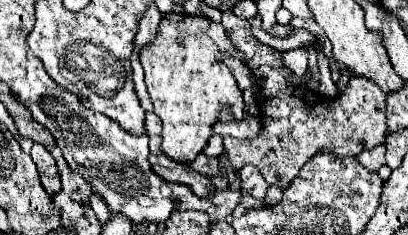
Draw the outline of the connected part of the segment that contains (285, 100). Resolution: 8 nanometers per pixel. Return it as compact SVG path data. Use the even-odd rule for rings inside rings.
M232 29L230 31L230 41L246 55L246 61L250 65L258 67L264 75L264 79L260 83L260 89L256 93L256 105L260 109L260 121L262 121L260 135L254 137L254 139L224 137L224 147L228 151L228 159L230 159L234 169L242 169L246 163L252 163L260 169L260 173L264 175L268 185L288 187L290 181L304 167L304 163L308 159L312 159L312 155L316 155L316 151L332 151L332 155L336 155L338 159L344 159L344 155L356 157L362 151L374 149L376 145L384 143L386 127L388 127L386 125L386 111L384 111L386 109L386 95L370 79L350 79L348 85L340 91L340 95L336 99L328 99L328 97L324 97L320 93L314 93L306 87L294 87L290 83L290 71L280 61L280 51L276 51L268 45L262 45L258 39L248 35L246 29Z

